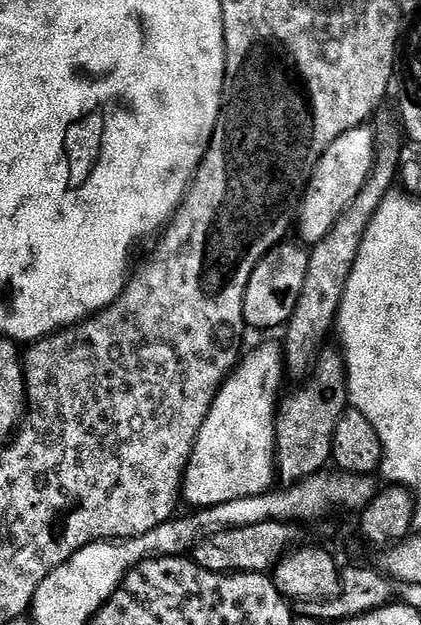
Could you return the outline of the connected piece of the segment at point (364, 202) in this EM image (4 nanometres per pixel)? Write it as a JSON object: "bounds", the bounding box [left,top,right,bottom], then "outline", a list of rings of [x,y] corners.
{"bounds":[285,167,397,371],"outline":[[[376,167],[368,178],[366,187],[361,190],[358,200],[351,204],[346,214],[338,218],[331,233],[310,249],[307,280],[303,283],[296,308],[285,326],[288,330],[285,344],[287,360],[293,371],[305,371],[317,346],[332,333],[346,280],[349,278],[350,271],[353,270],[354,263],[357,262],[358,250],[361,249],[367,227],[370,226],[375,212],[382,203],[383,196],[393,188],[396,180],[397,176],[394,174]]]}

